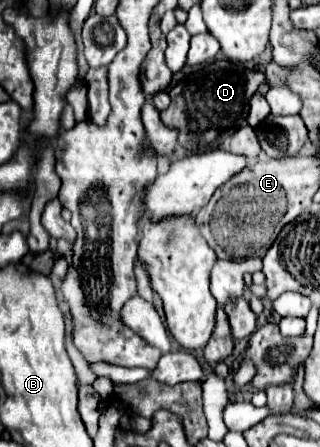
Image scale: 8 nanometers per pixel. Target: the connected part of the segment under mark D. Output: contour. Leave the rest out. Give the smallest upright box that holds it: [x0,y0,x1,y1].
[160,64,266,152]

